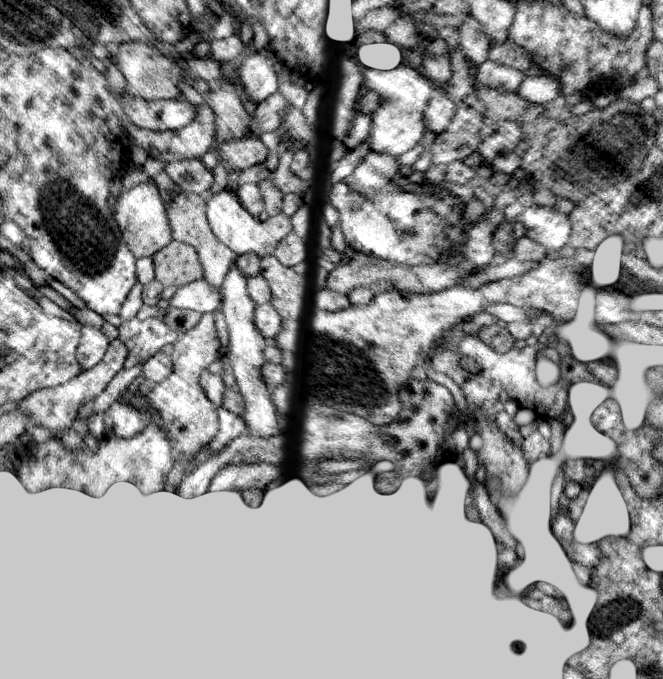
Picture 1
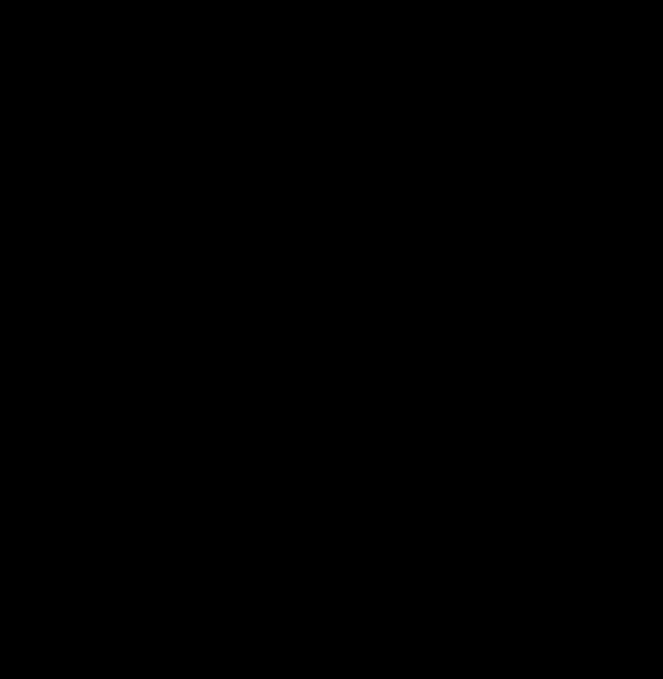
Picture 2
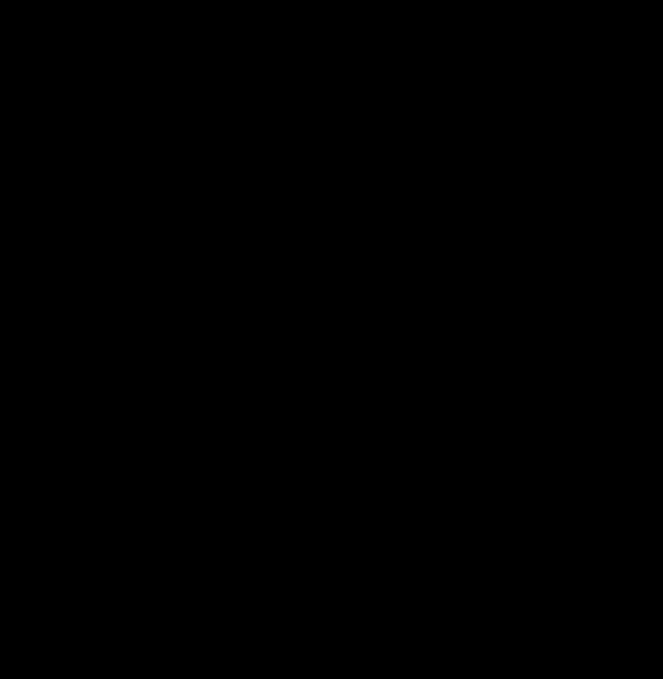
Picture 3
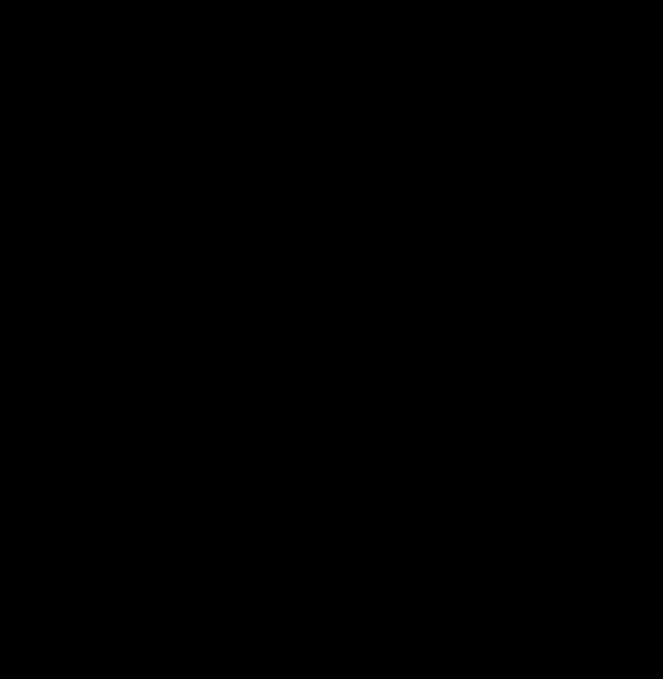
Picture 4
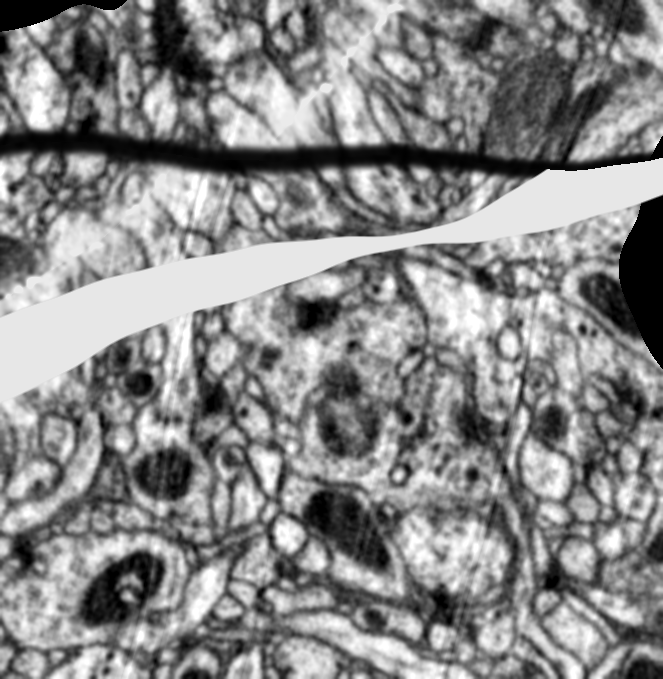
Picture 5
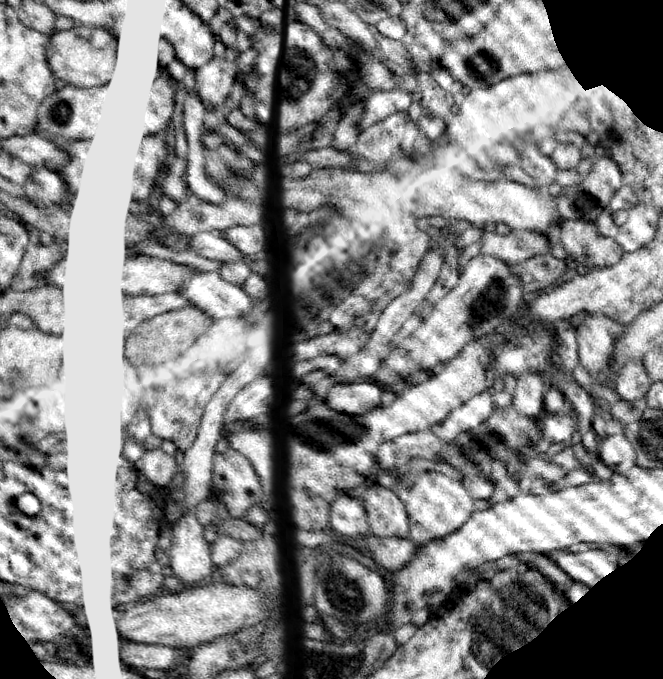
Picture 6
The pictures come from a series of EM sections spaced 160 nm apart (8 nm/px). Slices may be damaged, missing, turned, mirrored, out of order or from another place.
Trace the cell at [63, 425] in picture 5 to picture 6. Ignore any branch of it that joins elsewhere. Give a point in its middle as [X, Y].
[160, 468]

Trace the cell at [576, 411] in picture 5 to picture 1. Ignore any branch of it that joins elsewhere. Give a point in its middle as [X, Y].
[537, 451]

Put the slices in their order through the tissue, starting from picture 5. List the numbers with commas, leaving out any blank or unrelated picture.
5, 1, 6

